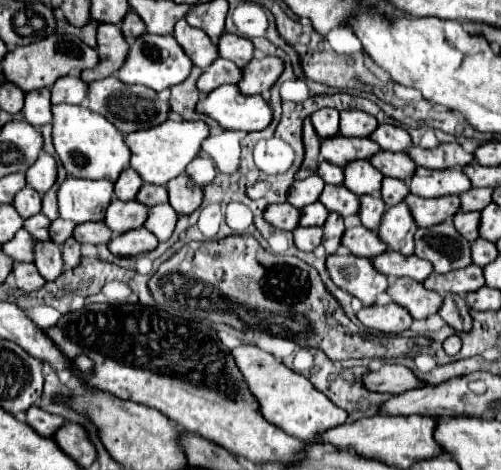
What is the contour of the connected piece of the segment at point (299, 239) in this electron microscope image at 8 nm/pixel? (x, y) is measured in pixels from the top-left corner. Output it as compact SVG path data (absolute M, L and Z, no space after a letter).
M295 227L293 241L299 251L313 251L321 243L321 227Z

